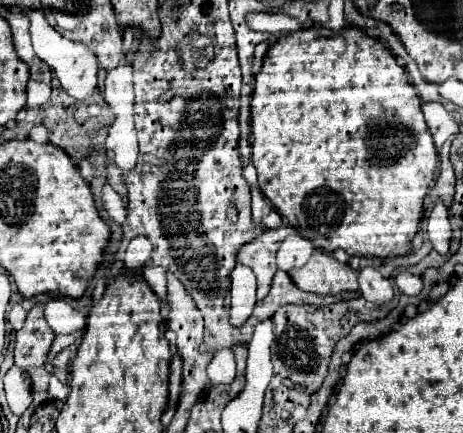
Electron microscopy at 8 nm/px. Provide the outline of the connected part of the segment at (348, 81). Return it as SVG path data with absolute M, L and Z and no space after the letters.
M311 26L303 30L295 30L287 36L281 36L265 54L261 72L255 74L255 90L251 96L251 132L253 132L253 166L257 168L259 188L265 198L271 200L273 208L295 228L297 232L311 240L315 248L325 252L333 252L343 248L349 256L401 256L411 250L411 240L419 232L419 220L423 218L423 200L427 194L427 186L435 178L437 172L437 148L433 144L431 132L423 120L421 100L415 94L409 76L397 64L395 54L383 46L379 40L367 36L359 26L347 26L341 32L331 32L323 26Z

